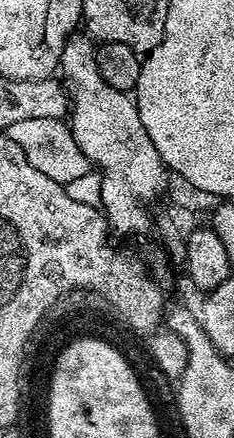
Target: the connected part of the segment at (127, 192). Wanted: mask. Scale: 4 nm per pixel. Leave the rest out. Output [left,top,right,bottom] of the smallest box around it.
[60,33,168,235]

